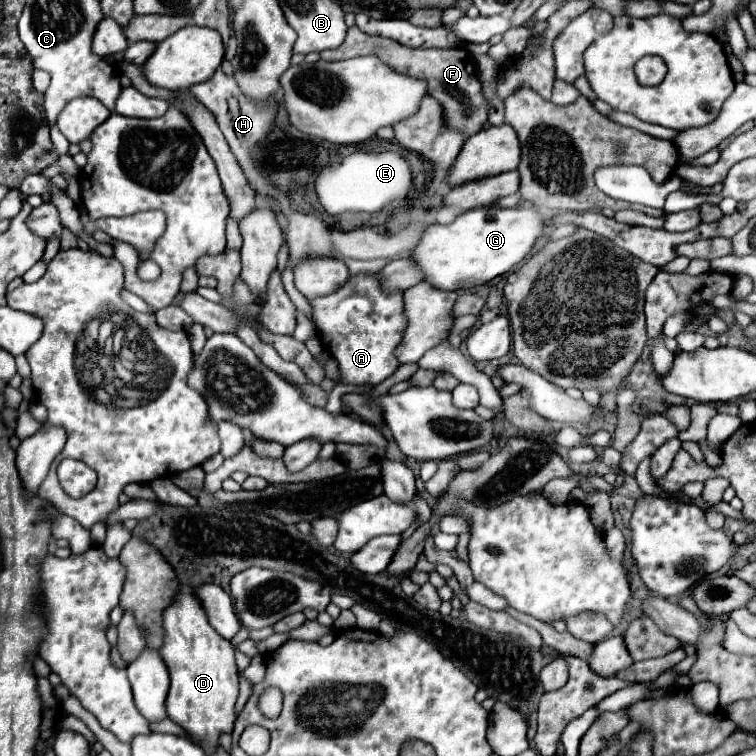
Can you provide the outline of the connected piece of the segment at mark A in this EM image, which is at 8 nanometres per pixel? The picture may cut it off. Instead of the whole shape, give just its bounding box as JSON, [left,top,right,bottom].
[309,274,407,386]

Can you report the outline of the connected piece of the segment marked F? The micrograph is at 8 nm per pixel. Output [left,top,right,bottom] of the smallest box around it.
[321,26,487,136]

